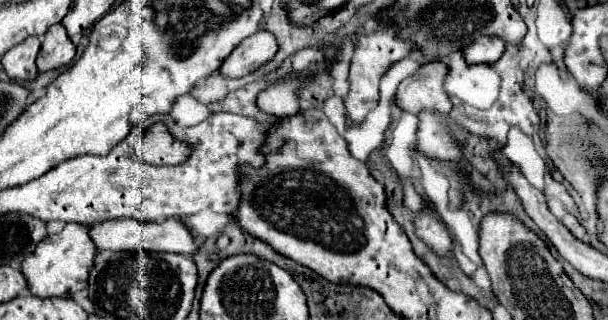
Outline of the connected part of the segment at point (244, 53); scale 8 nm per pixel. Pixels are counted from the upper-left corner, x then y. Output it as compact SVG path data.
M260 30L244 40L236 50L222 62L220 74L226 78L242 78L268 64L278 52L278 42L272 32Z

